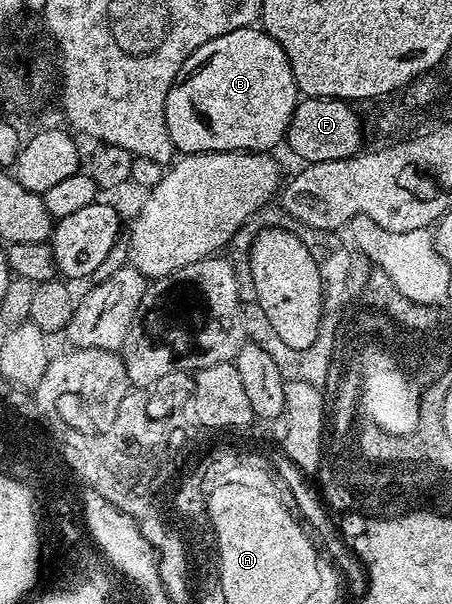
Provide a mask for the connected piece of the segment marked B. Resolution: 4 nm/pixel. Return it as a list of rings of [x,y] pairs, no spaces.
[[[256,25],[244,26],[235,32],[227,32],[223,36],[215,36],[207,44],[200,46],[179,68],[177,78],[173,82],[171,92],[167,92],[167,104],[165,105],[165,119],[167,120],[167,132],[173,141],[174,151],[182,155],[187,154],[223,154],[226,152],[269,152],[273,146],[283,142],[289,129],[289,121],[295,112],[299,101],[299,91],[295,84],[295,76],[291,72],[289,57],[283,52],[283,48],[264,29]]]

